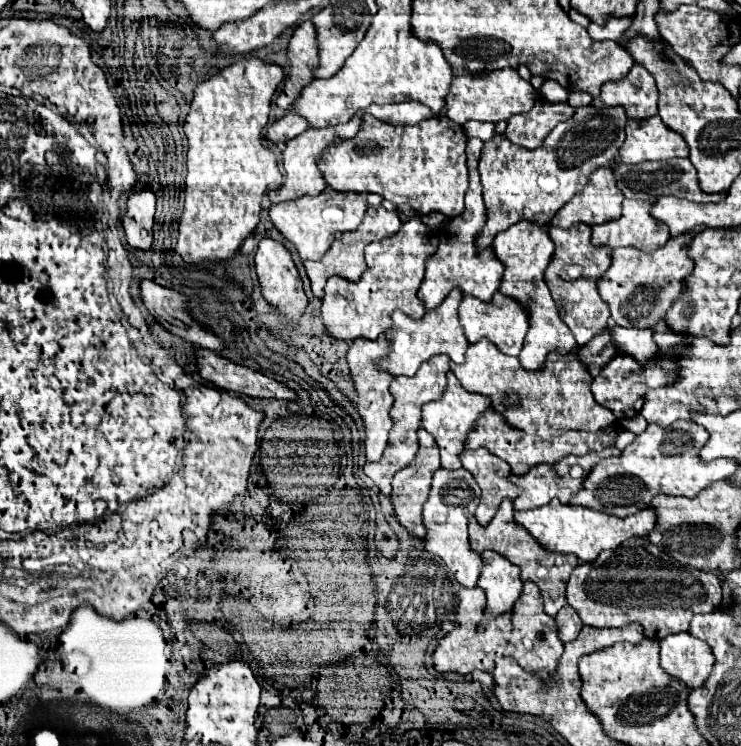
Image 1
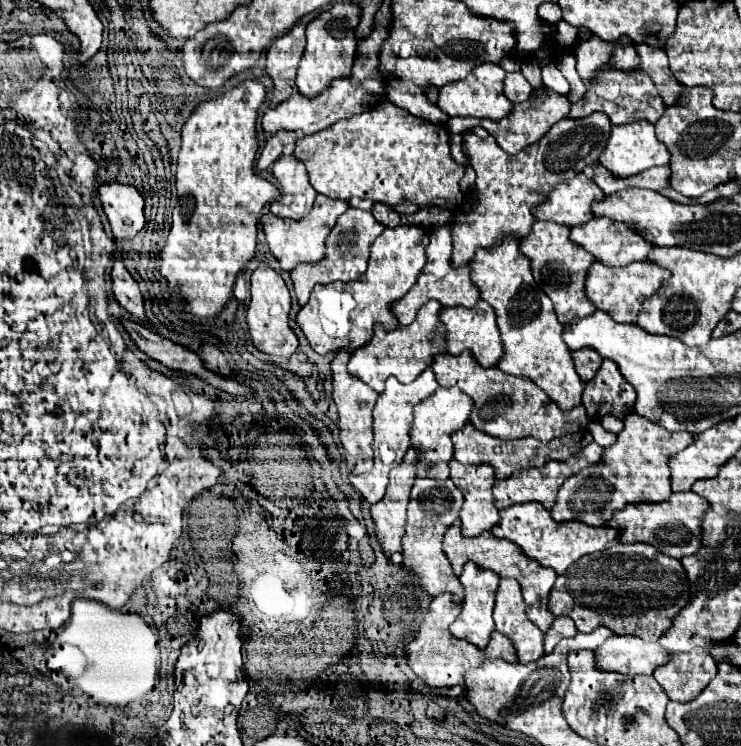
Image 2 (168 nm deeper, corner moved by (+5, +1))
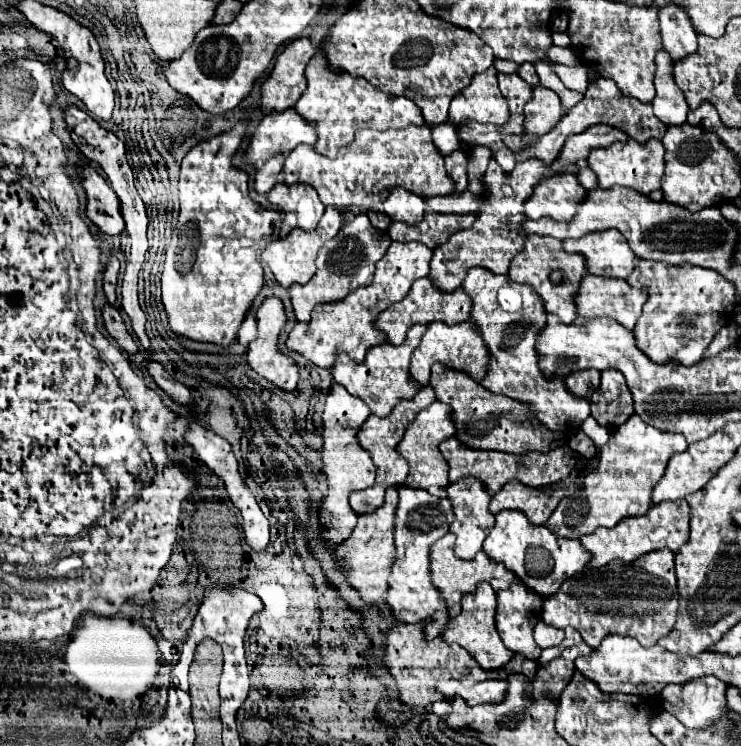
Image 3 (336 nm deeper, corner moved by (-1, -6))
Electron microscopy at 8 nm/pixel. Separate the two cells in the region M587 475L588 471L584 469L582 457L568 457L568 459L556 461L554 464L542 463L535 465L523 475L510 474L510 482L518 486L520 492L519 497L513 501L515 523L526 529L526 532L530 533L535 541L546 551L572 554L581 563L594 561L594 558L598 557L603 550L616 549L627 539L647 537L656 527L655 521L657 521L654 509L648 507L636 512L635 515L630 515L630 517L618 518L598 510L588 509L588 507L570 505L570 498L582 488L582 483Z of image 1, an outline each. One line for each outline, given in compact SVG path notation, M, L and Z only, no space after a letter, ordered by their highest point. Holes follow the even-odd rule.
M568 457L554 464L542 463L535 465L529 472L523 475L510 474L510 482L519 488L519 497L513 501L515 510L537 509L546 505L551 500L559 500L563 504L569 504L570 498L574 493L582 488L582 483L588 471L584 469L582 457Z
M551 500L537 509L515 510L513 517L515 523L526 529L543 549L572 554L581 563L594 561L603 550L616 549L627 539L647 537L656 527L657 521L654 509L648 507L630 517L618 518L588 507L563 504L559 500Z

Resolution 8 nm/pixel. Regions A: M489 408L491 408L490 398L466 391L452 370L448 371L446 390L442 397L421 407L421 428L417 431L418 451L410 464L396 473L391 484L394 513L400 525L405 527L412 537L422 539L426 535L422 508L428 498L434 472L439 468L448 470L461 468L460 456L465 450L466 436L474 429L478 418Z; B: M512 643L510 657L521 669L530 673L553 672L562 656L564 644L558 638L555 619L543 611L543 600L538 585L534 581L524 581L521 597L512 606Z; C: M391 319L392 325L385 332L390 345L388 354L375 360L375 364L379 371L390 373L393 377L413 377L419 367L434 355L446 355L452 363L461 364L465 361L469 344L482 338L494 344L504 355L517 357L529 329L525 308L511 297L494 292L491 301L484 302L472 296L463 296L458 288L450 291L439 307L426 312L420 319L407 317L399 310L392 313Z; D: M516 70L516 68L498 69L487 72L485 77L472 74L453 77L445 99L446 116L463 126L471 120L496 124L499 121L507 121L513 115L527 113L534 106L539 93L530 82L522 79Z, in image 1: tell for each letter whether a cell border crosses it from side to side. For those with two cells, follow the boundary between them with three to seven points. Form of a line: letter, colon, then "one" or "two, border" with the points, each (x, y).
A: two, border (421, 428), (435, 440), (441, 467)
B: one
C: two, border (463, 296), (457, 307), (457, 318), (461, 325), (463, 336), (469, 343)
D: one

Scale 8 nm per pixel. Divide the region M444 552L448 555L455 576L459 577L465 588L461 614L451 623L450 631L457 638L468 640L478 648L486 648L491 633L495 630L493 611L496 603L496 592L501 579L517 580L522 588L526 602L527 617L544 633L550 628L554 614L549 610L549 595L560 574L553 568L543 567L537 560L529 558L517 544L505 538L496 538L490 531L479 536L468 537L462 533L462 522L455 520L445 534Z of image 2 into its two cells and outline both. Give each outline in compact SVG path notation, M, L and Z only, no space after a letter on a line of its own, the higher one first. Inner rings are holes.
M455 520L445 534L444 552L448 555L449 562L453 566L455 576L461 576L463 565L468 561L475 562L480 568L493 570L501 579L517 580L522 588L522 595L526 602L527 617L544 633L550 628L554 620L554 614L549 610L549 595L560 574L553 568L543 567L537 560L529 558L521 551L517 544L505 538L496 538L490 531L482 532L479 536L468 537L462 533L462 522Z
M468 561L463 565L459 580L465 588L464 597L460 598L463 601L461 614L451 623L450 631L457 638L468 640L478 648L486 648L489 643L491 633L495 630L493 611L496 603L496 592L500 588L501 576L493 570L480 568L480 565L475 562Z

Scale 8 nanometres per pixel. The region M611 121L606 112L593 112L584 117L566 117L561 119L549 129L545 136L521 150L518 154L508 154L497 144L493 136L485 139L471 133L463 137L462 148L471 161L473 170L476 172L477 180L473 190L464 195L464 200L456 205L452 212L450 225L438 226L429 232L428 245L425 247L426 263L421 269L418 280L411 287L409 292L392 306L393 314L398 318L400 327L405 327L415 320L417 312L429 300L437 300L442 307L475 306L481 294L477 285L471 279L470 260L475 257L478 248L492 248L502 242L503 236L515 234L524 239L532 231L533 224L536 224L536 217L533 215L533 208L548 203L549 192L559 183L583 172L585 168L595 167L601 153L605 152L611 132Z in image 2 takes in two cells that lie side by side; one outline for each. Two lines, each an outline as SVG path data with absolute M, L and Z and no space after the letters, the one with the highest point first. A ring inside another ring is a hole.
M606 112L566 117L554 124L538 142L518 154L504 152L493 136L485 139L473 133L464 136L462 148L469 156L477 180L473 190L464 195L464 200L452 212L453 267L470 263L478 248L492 248L502 242L505 235L527 237L536 224L533 208L548 203L549 192L557 184L598 164L607 147L611 126Z
M450 225L438 226L430 230L428 245L425 247L425 266L421 269L415 285L401 298L401 301L392 306L393 314L398 318L400 327L405 327L410 322L413 322L421 306L424 306L429 300L439 301L442 307L466 306L466 308L470 308L475 306L481 299L480 290L471 279L472 270L470 263L453 267L451 260L452 251L453 236Z

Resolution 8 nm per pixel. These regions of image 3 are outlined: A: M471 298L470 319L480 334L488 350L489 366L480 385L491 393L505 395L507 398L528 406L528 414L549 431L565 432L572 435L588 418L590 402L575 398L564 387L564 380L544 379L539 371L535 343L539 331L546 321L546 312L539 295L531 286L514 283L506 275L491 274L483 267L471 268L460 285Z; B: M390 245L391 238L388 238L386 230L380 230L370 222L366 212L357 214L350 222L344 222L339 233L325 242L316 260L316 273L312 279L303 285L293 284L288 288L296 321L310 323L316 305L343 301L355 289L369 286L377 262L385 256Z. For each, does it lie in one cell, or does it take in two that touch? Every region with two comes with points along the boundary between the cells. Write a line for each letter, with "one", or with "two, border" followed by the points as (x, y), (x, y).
A: one
B: one

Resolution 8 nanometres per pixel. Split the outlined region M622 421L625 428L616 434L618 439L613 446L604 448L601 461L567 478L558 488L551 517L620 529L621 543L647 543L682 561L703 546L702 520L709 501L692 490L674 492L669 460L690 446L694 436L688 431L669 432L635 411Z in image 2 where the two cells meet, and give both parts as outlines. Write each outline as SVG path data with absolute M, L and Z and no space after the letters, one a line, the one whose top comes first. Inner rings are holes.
M630 412L624 420L625 428L617 433L617 442L604 448L597 464L583 468L581 472L564 480L551 517L557 521L577 520L589 526L601 527L612 521L617 510L638 502L669 500L676 492L671 485L669 460L693 442L692 433L669 432L658 422L651 421L637 412Z
M692 490L676 492L669 500L627 504L617 510L607 526L620 529L621 543L647 543L666 556L682 561L696 554L703 546L702 520L709 508L709 501Z

